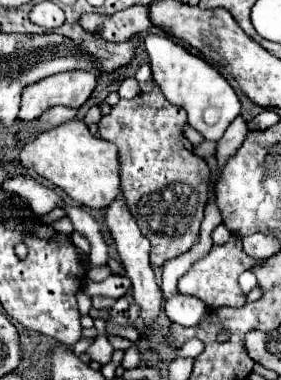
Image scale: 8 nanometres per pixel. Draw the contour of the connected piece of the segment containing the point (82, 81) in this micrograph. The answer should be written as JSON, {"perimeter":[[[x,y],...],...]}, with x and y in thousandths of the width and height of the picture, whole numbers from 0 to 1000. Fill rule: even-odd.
{"perimeter":[[[235,187],[100,224],[78,239],[71,313],[142,308],[171,282],[292,282],[342,229],[342,197],[320,187]]]}

